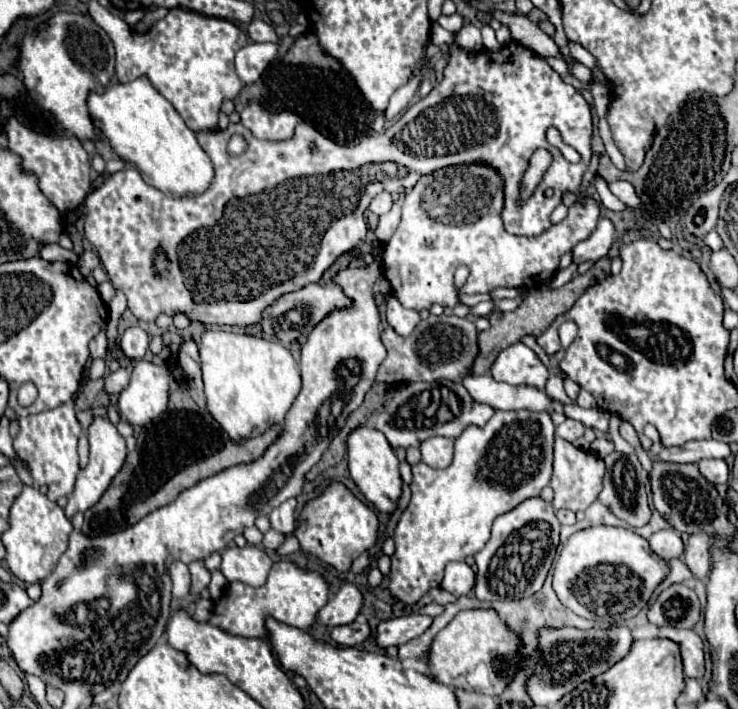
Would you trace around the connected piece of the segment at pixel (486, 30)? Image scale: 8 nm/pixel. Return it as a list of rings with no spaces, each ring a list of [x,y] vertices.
[[[485,24],[481,29],[481,36],[483,45],[488,50],[496,51],[502,46],[496,39],[495,31],[490,27],[489,24]]]

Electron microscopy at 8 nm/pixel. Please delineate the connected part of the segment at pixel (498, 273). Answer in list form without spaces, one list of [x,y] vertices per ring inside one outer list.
[[[463,163],[463,165],[451,165],[445,169],[439,169],[431,175],[423,175],[417,185],[407,193],[403,205],[401,205],[401,223],[395,231],[395,235],[385,243],[383,251],[383,267],[385,277],[391,283],[393,293],[401,303],[409,309],[431,309],[433,303],[439,303],[443,307],[455,307],[459,303],[457,291],[453,285],[455,269],[465,265],[469,269],[469,277],[465,285],[461,287],[463,293],[475,295],[475,293],[489,293],[497,287],[539,287],[545,281],[549,281],[557,269],[559,259],[565,251],[571,251],[577,243],[585,241],[597,227],[599,221],[599,205],[593,197],[581,197],[569,207],[569,215],[547,229],[539,237],[517,237],[505,231],[503,219],[503,189],[501,189],[501,173],[485,163]]]

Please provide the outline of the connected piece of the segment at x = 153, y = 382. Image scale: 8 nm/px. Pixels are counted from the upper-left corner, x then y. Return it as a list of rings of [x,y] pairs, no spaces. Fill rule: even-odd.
[[[139,361],[133,367],[131,383],[121,391],[119,415],[131,425],[147,425],[157,419],[169,401],[167,367]]]

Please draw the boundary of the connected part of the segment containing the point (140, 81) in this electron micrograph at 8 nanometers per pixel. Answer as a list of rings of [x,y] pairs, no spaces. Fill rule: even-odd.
[[[145,75],[129,83],[111,81],[103,93],[91,91],[87,107],[93,125],[103,133],[121,159],[141,171],[145,183],[175,197],[191,193],[199,195],[201,191],[207,191],[213,179],[213,165],[209,163],[209,157],[175,107],[151,85]]]

